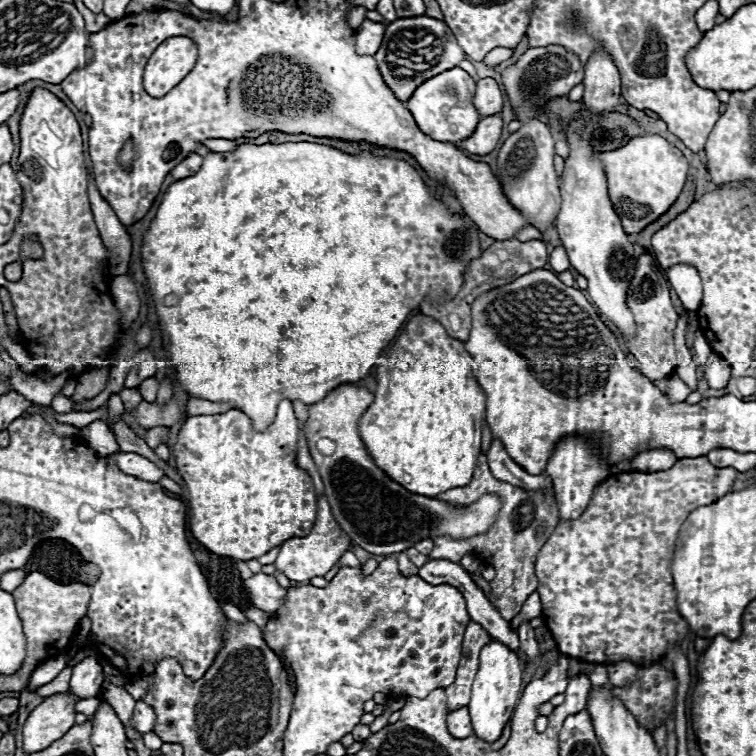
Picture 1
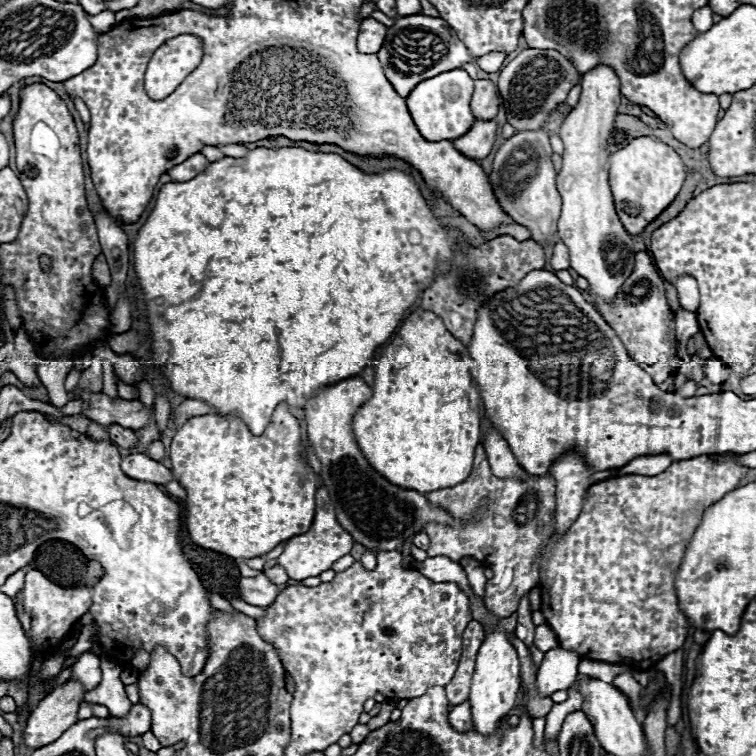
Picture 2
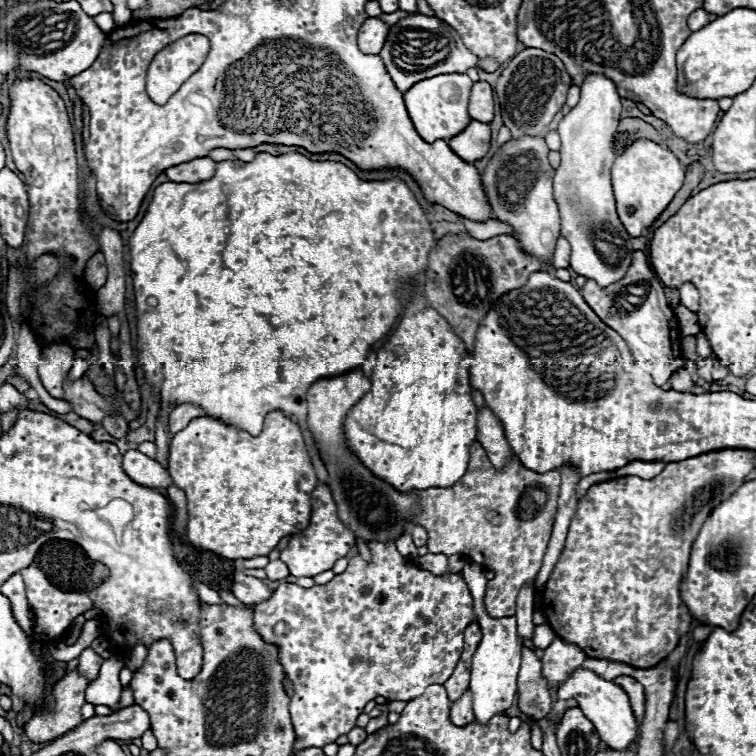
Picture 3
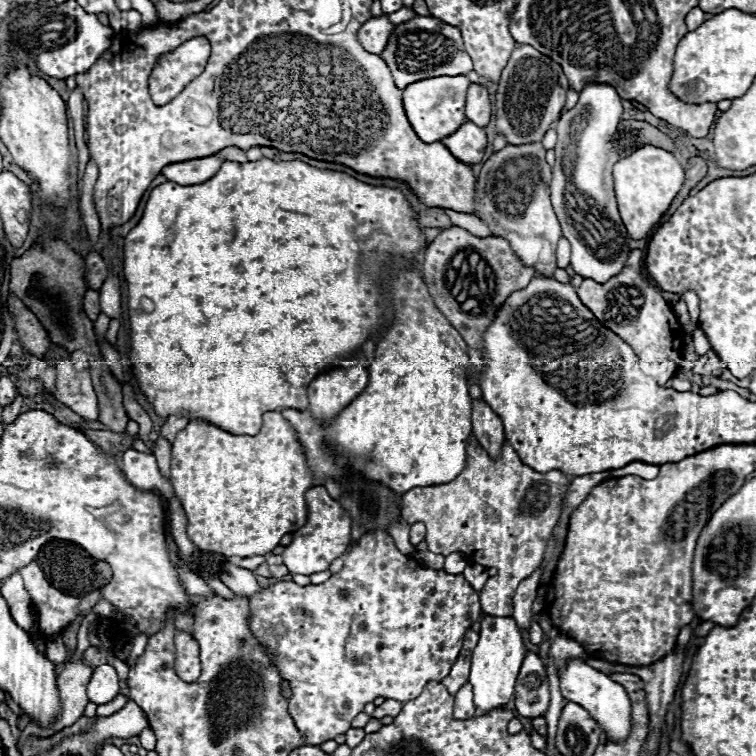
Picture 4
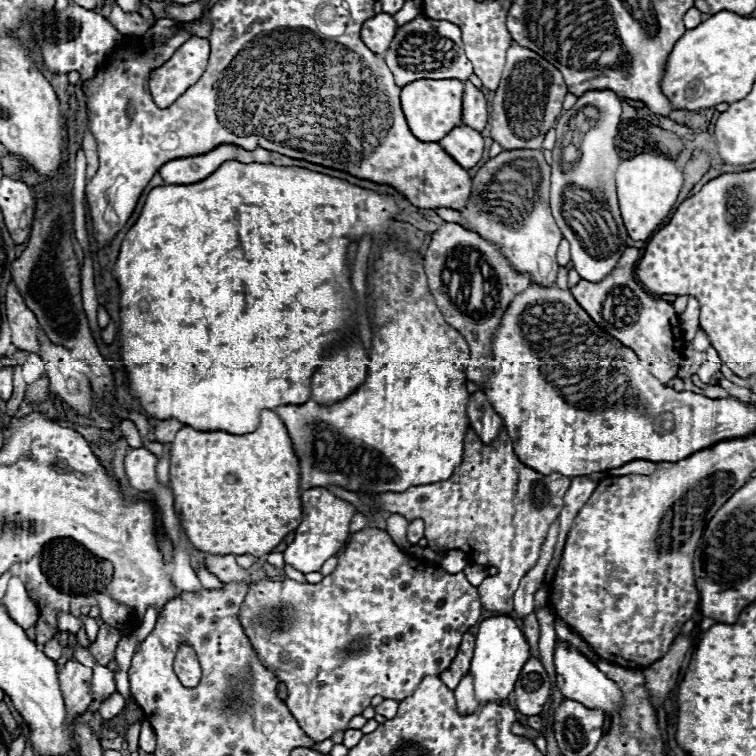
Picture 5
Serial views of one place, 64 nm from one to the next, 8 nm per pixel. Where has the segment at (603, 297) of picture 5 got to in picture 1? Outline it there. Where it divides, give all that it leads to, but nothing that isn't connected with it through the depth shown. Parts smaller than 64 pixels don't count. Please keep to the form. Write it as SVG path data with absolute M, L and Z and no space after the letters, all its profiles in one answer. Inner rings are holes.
M642 254L638 258L636 276L628 288L628 306L634 314L638 332L632 340L626 340L626 346L636 360L640 372L644 372L650 380L668 378L676 368L676 350L674 350L674 328L678 314L670 300L670 286L664 276L664 270L650 254Z

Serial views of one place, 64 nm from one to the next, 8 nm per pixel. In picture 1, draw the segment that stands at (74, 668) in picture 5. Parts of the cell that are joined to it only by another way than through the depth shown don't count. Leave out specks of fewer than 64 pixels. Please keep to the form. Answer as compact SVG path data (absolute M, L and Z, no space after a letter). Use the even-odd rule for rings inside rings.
M66 692L48 696L40 706L36 706L22 726L24 752L40 752L48 748L52 742L60 740L74 726L76 702L78 696Z

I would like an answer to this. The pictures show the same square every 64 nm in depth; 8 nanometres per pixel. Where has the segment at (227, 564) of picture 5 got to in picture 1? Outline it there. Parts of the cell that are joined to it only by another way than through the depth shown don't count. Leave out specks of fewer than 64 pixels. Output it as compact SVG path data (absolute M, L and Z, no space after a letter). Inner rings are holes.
M254 574L252 578L244 580L244 586L250 594L250 600L256 608L274 614L280 606L284 606L286 600L286 590L278 586L274 576L268 574Z

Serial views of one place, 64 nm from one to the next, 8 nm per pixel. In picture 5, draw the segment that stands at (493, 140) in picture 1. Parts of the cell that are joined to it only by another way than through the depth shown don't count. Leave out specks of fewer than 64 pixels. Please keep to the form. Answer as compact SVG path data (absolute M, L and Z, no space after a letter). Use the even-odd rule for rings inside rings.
M456 126L438 142L460 166L472 168L478 164L484 152L484 138L470 126Z

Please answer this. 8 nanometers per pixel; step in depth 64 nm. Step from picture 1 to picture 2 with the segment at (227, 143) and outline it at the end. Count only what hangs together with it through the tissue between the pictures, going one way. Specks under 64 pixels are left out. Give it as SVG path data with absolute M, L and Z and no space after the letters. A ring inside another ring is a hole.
M224 144L224 146L216 146L220 152L224 152L224 156L232 156L232 158L240 158L246 156L248 148L242 144Z

